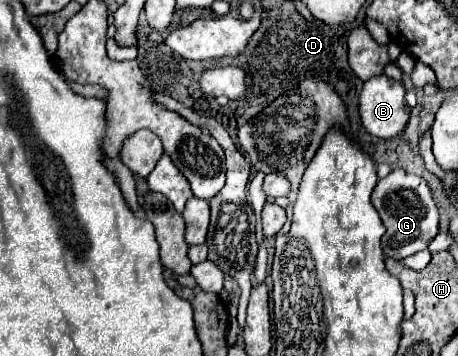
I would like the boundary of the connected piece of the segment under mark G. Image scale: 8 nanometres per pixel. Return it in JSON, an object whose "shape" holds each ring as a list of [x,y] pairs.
{"shape":[[[392,170],[374,188],[372,204],[380,212],[380,218],[382,218],[384,226],[386,226],[386,234],[382,236],[382,250],[384,250],[386,258],[398,258],[398,260],[402,260],[406,256],[412,256],[412,254],[424,250],[434,240],[434,236],[438,234],[438,208],[436,208],[436,204],[432,200],[432,194],[430,194],[430,188],[428,188],[426,180],[422,180],[416,174],[408,174],[404,170]]]}

